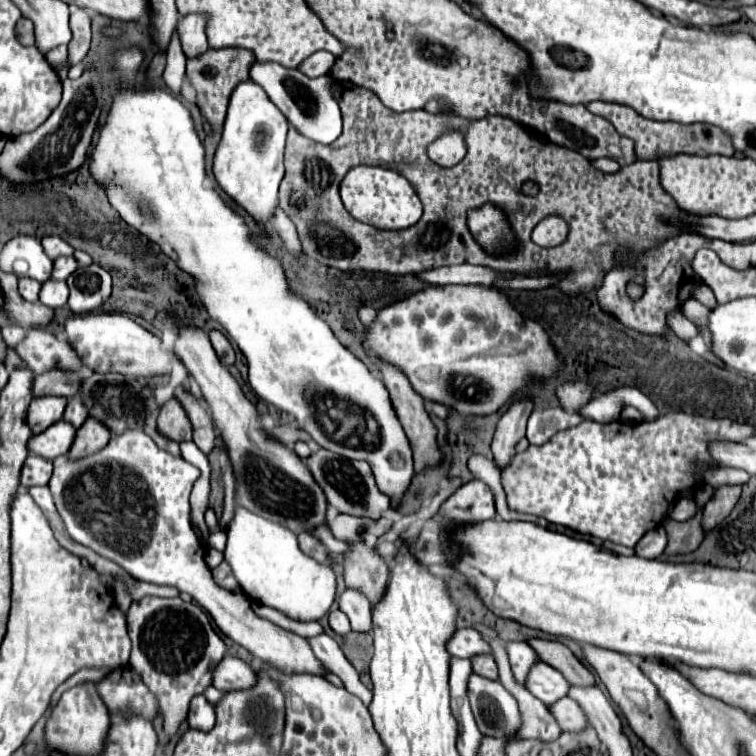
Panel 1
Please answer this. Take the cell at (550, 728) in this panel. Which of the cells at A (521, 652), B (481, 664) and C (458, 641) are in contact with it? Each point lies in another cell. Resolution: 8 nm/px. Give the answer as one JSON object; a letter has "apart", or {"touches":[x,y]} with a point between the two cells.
{"A":{"touches":[510,666]},"B":{"touches":[496,666]},"C":{"touches":[484,638]}}

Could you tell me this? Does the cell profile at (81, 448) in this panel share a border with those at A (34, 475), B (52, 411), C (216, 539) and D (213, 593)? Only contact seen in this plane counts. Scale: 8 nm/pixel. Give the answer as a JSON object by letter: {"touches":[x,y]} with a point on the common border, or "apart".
{"A":"apart","B":"apart","C":"apart","D":{"touches":[90,454]}}

